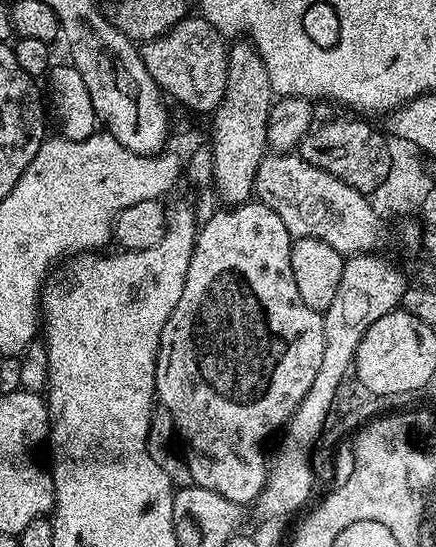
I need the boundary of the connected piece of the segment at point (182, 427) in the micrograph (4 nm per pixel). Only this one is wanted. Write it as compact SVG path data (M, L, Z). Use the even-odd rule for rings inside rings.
M258 199L249 200L243 205L235 207L221 208L221 213L216 213L208 222L199 226L196 235L196 246L192 252L190 259L190 267L186 271L186 283L182 287L182 299L178 299L178 307L174 307L174 311L170 315L170 319L166 319L166 327L162 327L162 339L160 340L160 350L156 356L156 396L159 404L166 407L166 411L170 411L172 416L172 424L175 432L180 432L180 437L189 445L192 450L186 453L186 460L190 467L190 475L193 482L209 491L217 492L218 495L225 496L226 499L232 500L236 504L251 506L253 502L260 496L261 490L264 489L264 481L268 477L268 465L266 464L266 453L260 450L260 444L267 439L272 433L272 428L283 426L287 422L291 412L296 405L306 395L306 391L310 391L310 383L314 383L314 375L318 375L318 366L322 363L322 347L324 346L324 314L315 313L310 307L306 307L306 303L302 303L302 295L298 295L298 286L294 283L294 271L290 271L290 251L292 250L293 236L286 231L286 223L282 223L282 219L278 219L278 215L274 215L274 211L270 211L270 207L266 207Z

